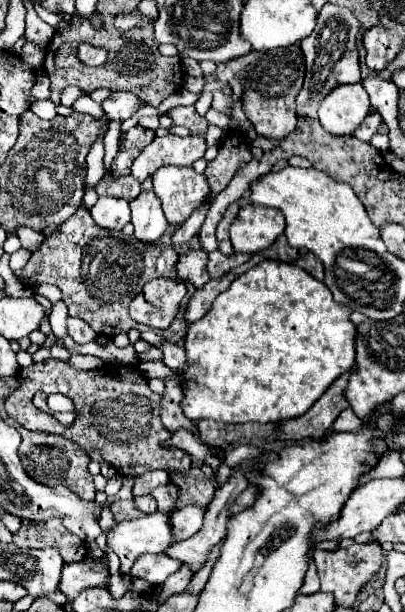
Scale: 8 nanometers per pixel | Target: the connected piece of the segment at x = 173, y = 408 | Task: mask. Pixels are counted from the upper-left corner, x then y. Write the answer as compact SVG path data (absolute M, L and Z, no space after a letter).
M174 377L174 379L168 379L166 383L166 389L164 389L164 395L162 395L162 409L160 409L160 417L162 417L162 423L168 431L176 431L178 427L186 427L188 431L194 429L194 423L188 421L184 417L184 411L180 409L180 397L182 397L182 385L180 381Z

